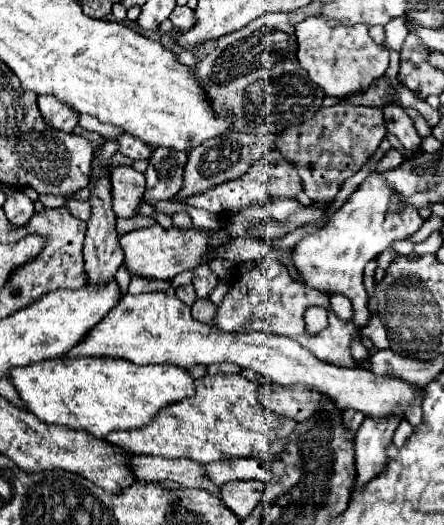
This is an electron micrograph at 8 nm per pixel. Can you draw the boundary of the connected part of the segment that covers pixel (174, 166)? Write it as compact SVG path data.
M155 149L145 171L147 191L143 195L143 201L157 203L173 199L183 185L185 161L185 151L175 153L173 149Z

